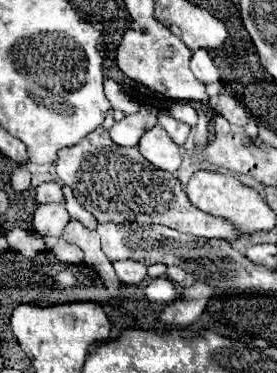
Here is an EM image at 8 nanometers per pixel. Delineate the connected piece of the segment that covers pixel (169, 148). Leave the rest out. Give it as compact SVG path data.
M156 124L152 130L148 130L142 136L138 148L142 156L146 156L146 160L160 170L176 172L178 166L182 164L180 146L174 144L174 140L168 136L168 132L160 124Z

